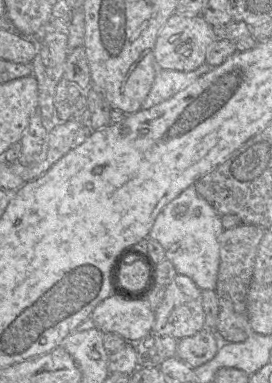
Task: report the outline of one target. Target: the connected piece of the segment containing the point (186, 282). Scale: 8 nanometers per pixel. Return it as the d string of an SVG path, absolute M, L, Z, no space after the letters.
M177 274L166 287L165 296L154 313L150 334L178 340L191 337L205 328L202 290L189 277Z

